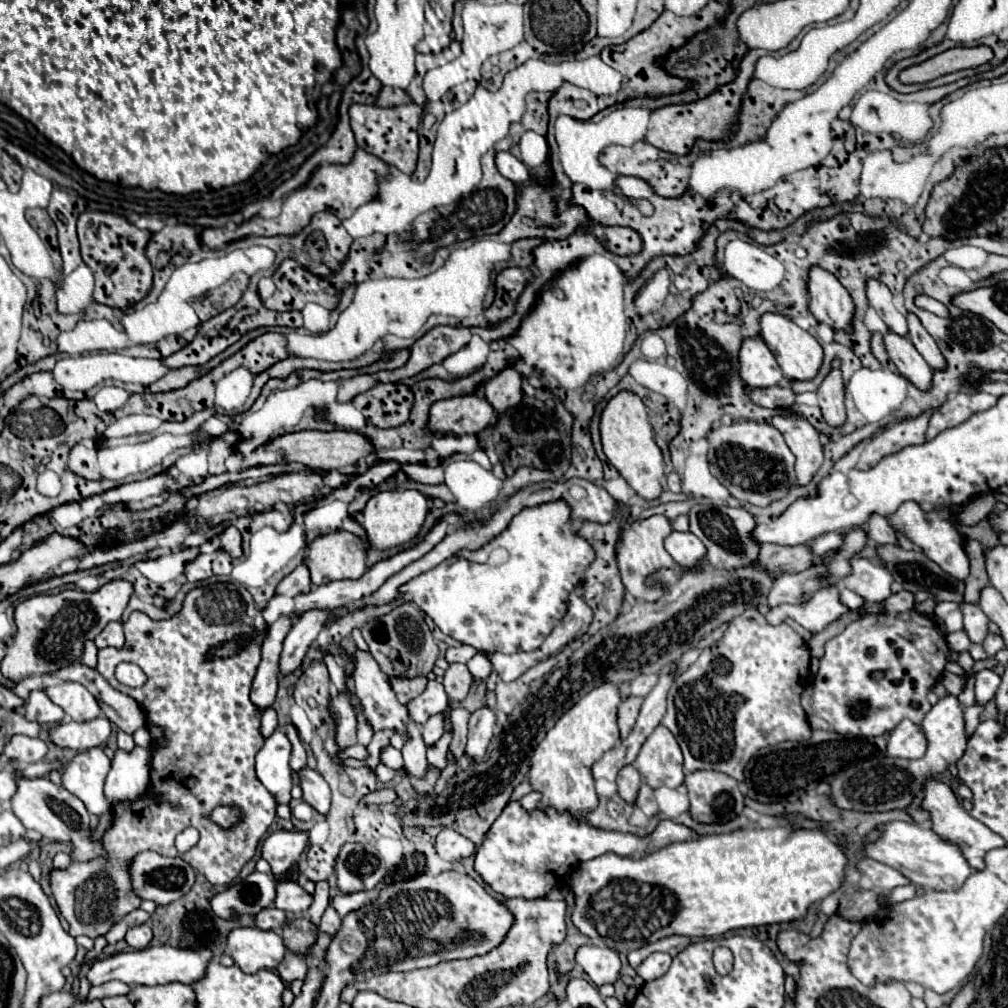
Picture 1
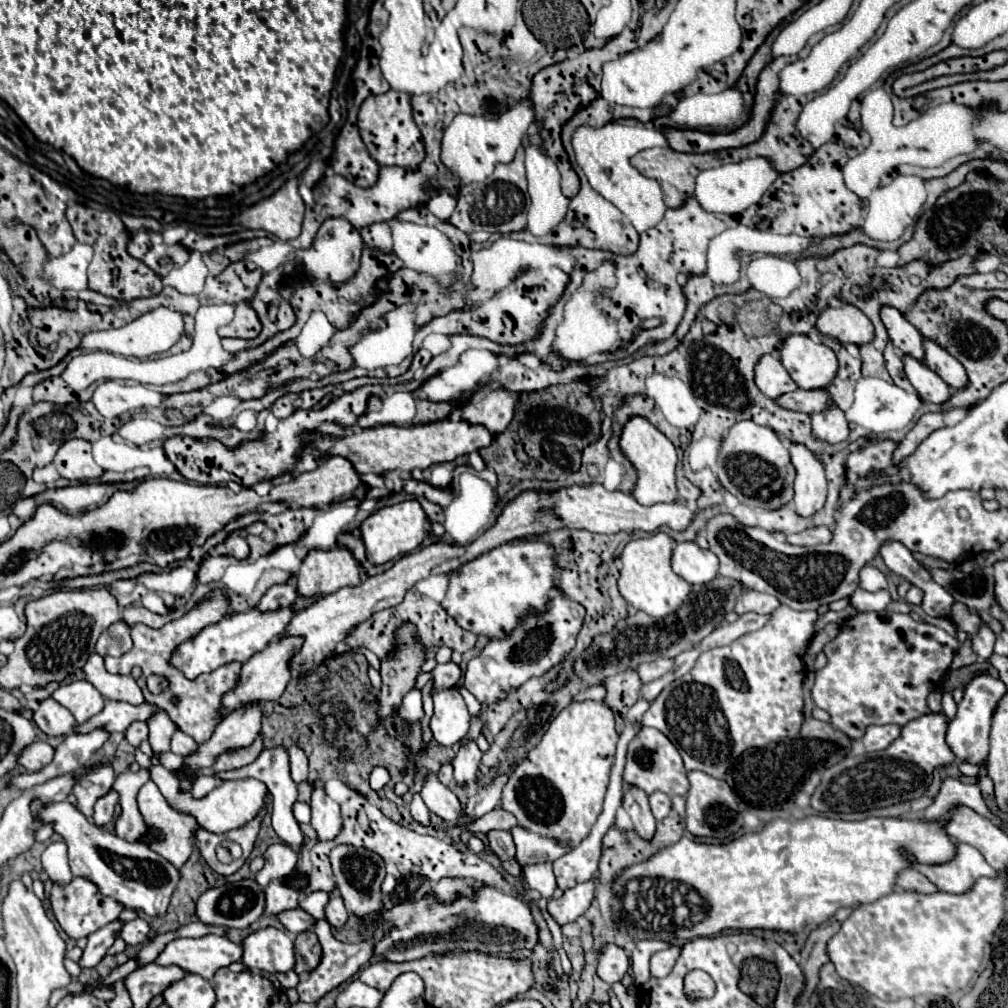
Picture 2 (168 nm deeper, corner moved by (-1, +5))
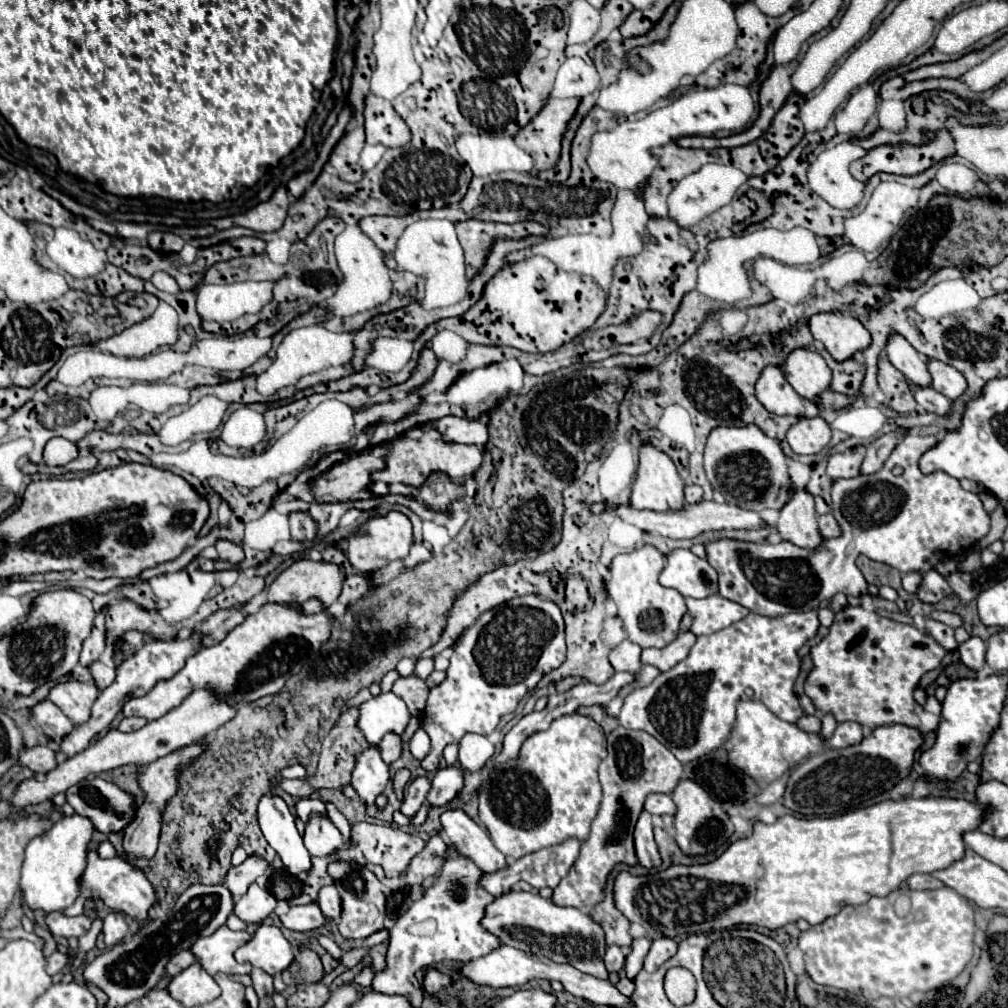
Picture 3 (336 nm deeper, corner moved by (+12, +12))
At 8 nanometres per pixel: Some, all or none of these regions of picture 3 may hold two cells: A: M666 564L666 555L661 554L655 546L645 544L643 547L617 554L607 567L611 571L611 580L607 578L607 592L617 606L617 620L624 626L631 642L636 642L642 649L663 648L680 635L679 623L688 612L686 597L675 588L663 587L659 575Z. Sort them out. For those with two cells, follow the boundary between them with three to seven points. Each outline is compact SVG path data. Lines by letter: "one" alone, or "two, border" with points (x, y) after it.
A: one

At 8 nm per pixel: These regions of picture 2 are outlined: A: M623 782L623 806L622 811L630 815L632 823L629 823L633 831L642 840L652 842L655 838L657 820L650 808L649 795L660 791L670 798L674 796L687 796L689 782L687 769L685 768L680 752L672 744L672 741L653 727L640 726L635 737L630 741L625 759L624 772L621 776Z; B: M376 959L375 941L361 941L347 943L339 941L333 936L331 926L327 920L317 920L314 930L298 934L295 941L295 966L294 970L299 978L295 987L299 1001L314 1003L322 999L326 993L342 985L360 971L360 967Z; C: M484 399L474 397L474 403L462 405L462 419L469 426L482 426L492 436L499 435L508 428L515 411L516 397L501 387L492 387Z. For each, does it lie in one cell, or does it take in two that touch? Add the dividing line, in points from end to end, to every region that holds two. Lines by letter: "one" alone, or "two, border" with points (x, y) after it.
A: two, border (624, 787), (626, 785), (636, 786), (648, 796)
B: two, border (313, 930), (322, 951), (321, 958), (313, 970), (300, 977)
C: one

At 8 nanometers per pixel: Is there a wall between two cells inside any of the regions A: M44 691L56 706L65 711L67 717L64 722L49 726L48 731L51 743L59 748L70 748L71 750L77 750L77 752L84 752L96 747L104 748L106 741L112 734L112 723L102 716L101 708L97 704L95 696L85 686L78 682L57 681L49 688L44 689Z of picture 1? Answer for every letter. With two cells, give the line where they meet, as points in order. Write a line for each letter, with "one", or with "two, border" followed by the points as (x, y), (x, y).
A: two, border (101, 716), (86, 721), (67, 720)

